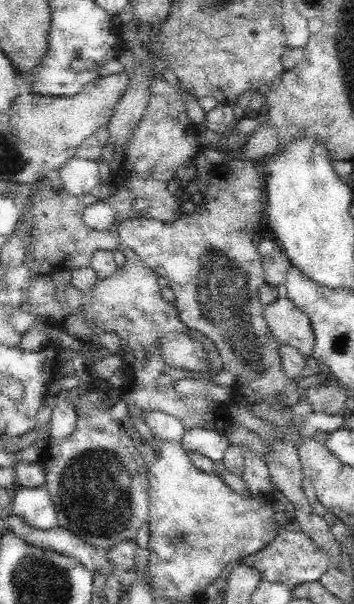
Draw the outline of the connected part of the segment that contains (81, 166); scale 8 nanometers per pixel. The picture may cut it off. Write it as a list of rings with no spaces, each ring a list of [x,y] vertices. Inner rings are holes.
[[[74,157],[54,174],[54,181],[74,196],[86,195],[101,182],[98,165],[97,161]]]

